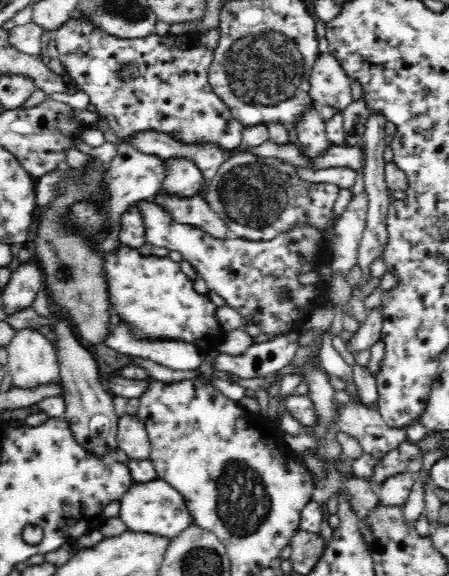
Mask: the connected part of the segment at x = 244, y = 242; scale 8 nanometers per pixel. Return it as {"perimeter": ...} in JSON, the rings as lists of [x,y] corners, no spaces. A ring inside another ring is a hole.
{"perimeter":[[[152,198],[135,203],[135,209],[143,218],[146,242],[153,247],[163,247],[169,251],[179,251],[184,259],[189,261],[197,274],[206,281],[209,291],[215,291],[222,297],[226,305],[237,310],[242,319],[263,328],[263,333],[270,337],[281,335],[298,329],[311,309],[315,309],[315,299],[318,290],[311,286],[303,286],[297,282],[300,268],[305,261],[313,261],[320,252],[319,235],[321,231],[311,229],[311,226],[299,226],[285,234],[279,234],[269,241],[253,241],[245,238],[225,238],[224,240],[211,237],[198,227],[175,223],[169,211],[155,203]]]}

